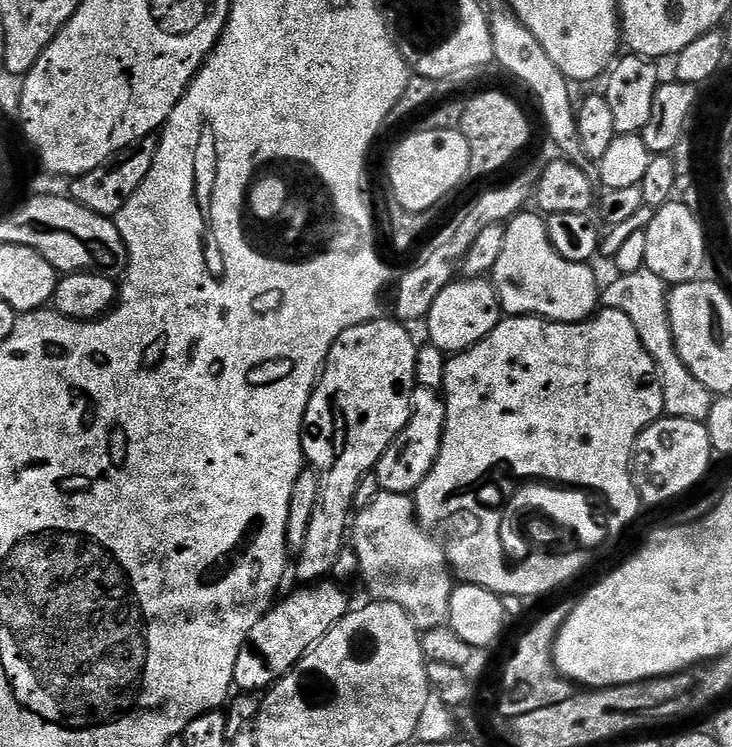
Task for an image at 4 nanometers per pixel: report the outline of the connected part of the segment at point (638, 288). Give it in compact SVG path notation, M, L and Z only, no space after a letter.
M642 267L633 273L619 273L614 275L612 281L602 288L602 304L604 308L616 308L630 322L634 322L634 330L638 330L638 338L642 338L642 346L654 358L654 362L660 371L660 377L664 385L662 394L664 395L665 413L674 418L686 418L687 420L707 421L714 394L682 362L678 350L674 346L674 334L670 330L670 310L668 309L668 293L670 285L654 270Z

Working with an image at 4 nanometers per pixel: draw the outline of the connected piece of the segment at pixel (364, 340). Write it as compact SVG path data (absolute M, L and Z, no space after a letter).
M377 318L350 326L342 334L338 334L338 342L330 346L330 354L324 363L324 370L312 389L312 397L306 406L304 415L304 433L302 450L305 461L320 474L320 493L318 506L314 506L314 514L310 517L310 530L306 530L306 542L298 550L294 560L294 572L300 582L320 582L331 577L334 561L346 547L344 535L348 532L348 519L354 513L354 494L358 490L358 482L375 469L377 462L386 454L390 442L403 430L406 422L410 422L412 413L412 391L416 383L416 349L418 340L407 332L405 325L395 318Z

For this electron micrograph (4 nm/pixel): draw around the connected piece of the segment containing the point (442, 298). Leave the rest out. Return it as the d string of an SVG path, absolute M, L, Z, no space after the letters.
M457 278L450 286L446 286L446 290L442 290L442 294L438 294L438 299L426 317L427 339L445 354L465 352L470 346L482 342L482 338L486 338L486 334L490 334L490 330L494 330L501 319L500 299L491 279Z

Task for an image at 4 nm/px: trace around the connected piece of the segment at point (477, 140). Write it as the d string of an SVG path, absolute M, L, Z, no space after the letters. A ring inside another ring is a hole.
M484 92L469 99L458 130L470 146L468 170L473 177L488 176L506 167L528 144L528 120L523 110L500 92Z

